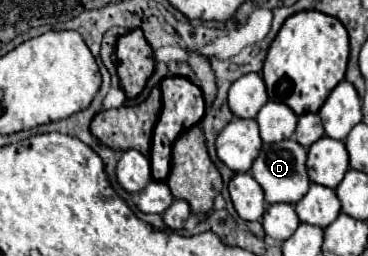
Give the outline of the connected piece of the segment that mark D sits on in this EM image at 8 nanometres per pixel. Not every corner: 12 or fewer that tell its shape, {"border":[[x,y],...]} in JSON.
{"border":[[295,139],[263,145],[253,161],[267,203],[307,193],[307,149]]}

